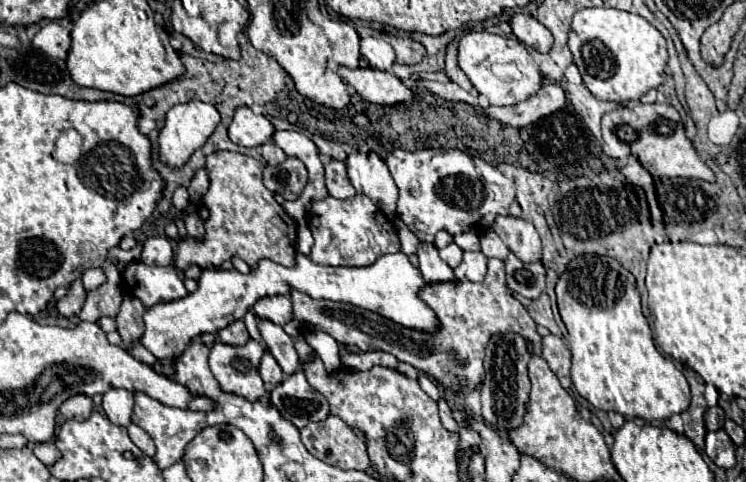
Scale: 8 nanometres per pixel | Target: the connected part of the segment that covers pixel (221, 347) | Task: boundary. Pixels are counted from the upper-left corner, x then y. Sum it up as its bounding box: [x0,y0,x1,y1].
[209,339,265,401]

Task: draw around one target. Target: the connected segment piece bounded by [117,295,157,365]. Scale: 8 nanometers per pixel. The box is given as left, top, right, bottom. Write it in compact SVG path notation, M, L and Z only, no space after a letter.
M125 295L121 311L117 315L117 331L121 333L127 351L135 359L139 359L147 365L155 365L157 359L143 345L139 345L139 341L137 341L143 335L143 319L141 319L143 311L145 311L145 307L137 297Z

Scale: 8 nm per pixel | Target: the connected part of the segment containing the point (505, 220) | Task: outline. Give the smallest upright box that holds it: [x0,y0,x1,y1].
[493,217,541,263]

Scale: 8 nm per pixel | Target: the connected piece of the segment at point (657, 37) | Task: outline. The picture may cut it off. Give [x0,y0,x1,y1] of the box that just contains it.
[569,9,667,101]

